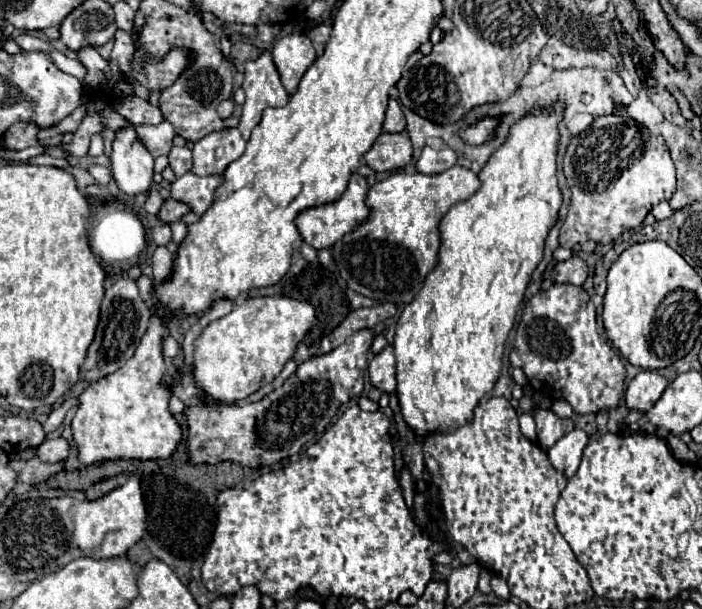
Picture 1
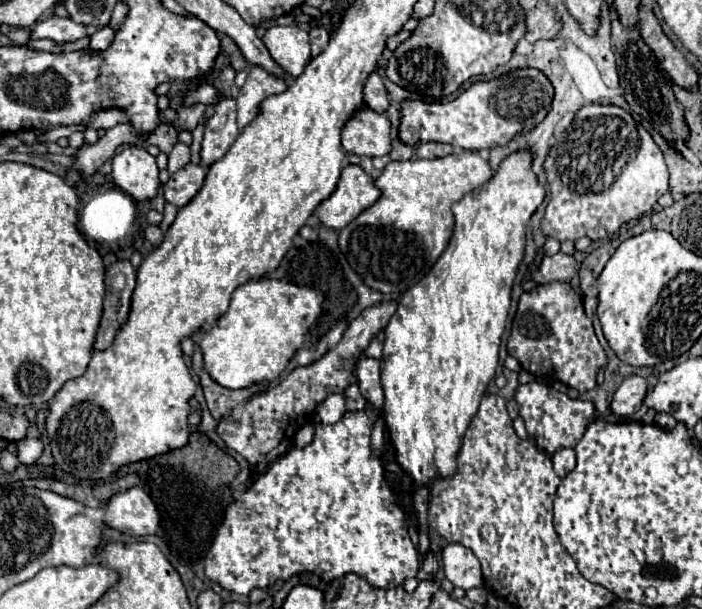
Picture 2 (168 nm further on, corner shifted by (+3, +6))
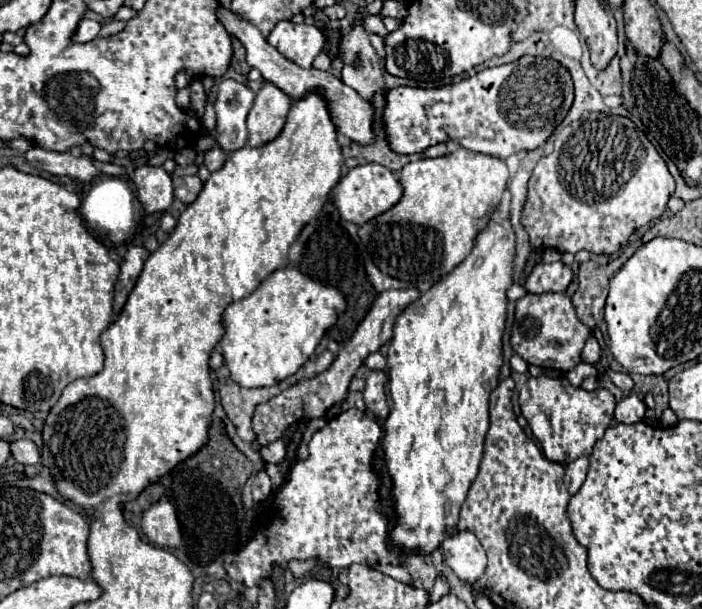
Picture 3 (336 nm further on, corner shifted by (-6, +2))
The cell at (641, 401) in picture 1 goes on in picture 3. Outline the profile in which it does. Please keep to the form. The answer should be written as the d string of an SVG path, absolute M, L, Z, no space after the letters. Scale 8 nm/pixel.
M632 393L628 397L624 397L618 405L616 405L616 411L614 411L614 417L616 421L620 423L638 423L644 419L644 413L646 413L646 405L644 401Z

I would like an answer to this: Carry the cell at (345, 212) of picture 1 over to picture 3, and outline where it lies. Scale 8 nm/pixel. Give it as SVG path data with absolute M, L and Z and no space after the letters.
M366 163L366 165L358 165L354 169L350 169L340 183L332 189L334 193L334 205L340 213L340 219L356 223L356 225L364 225L366 221L378 217L380 213L388 211L392 205L396 205L402 197L402 185L398 183L396 175L376 163Z

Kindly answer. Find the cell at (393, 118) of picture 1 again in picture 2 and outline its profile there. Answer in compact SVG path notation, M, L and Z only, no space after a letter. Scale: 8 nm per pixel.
M373 71L365 81L363 101L365 101L365 105L369 105L377 113L383 113L389 107L389 99L385 97L385 85L383 85L383 79L379 77L377 71Z

